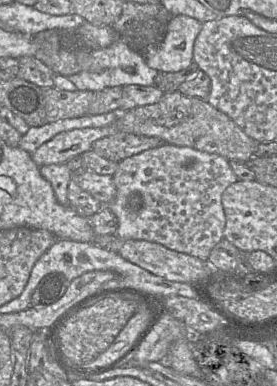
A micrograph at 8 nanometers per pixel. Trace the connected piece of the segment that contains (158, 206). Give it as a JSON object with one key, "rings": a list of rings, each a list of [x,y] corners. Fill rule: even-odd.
{"rings":[[[162,144],[122,160],[112,177],[116,194],[107,206],[117,217],[118,238],[156,242],[168,249],[208,261],[211,250],[223,238],[225,214],[222,193],[238,181],[226,158],[191,147]]]}

